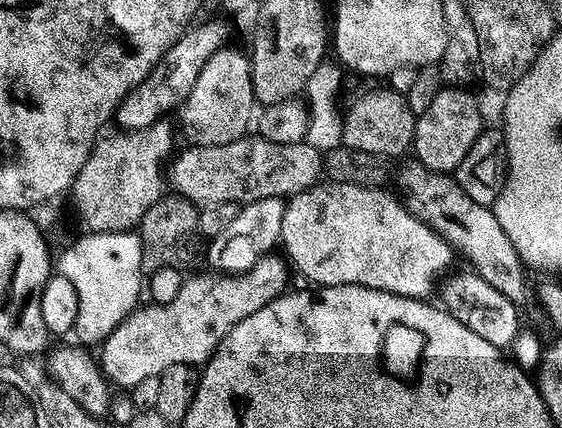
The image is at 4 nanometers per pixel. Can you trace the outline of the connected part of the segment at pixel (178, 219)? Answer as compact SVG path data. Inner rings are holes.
M165 193L140 219L138 234L142 245L142 265L145 272L158 269L178 269L187 272L196 262L201 262L206 243L200 234L200 212L195 203L182 195Z

